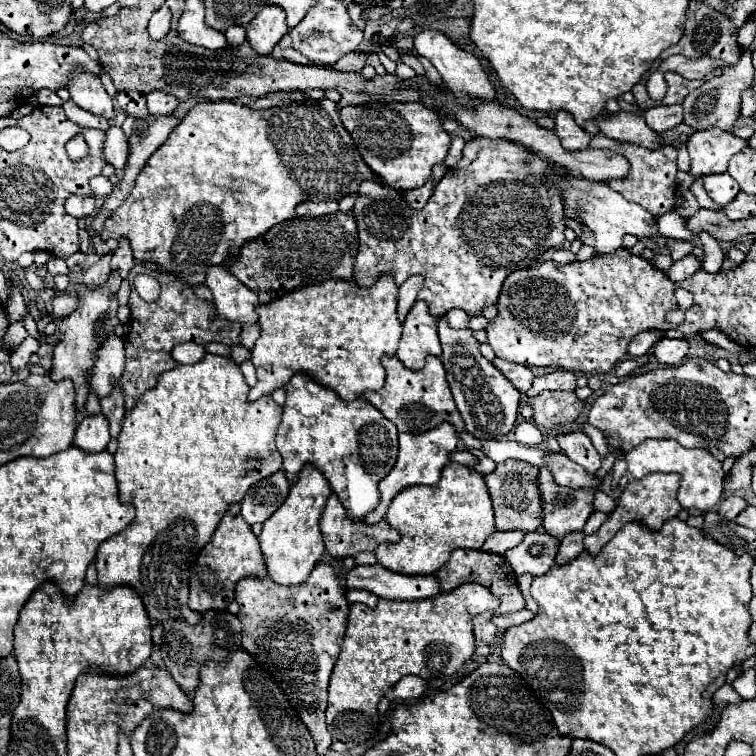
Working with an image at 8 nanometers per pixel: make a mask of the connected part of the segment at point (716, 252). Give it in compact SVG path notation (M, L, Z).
M701 232L697 234L699 240L703 240L703 252L705 252L705 260L703 260L703 270L705 272L719 272L721 270L721 262L723 262L723 252L719 248L719 244L711 238L709 232Z

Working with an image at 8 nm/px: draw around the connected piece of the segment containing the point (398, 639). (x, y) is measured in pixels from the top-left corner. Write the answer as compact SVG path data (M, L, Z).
M465 584L447 594L437 594L435 598L425 600L385 600L379 598L375 608L365 604L351 604L347 618L345 642L341 646L341 654L335 662L331 684L328 687L327 728L335 740L345 744L363 744L367 742L379 728L377 706L385 692L397 684L403 676L415 674L425 680L451 676L455 674L475 652L475 638L469 620L485 610L497 610L497 598L481 584Z

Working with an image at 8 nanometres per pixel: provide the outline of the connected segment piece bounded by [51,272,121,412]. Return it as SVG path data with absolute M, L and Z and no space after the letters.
M111 272L111 276L107 278L105 284L101 284L97 290L89 290L85 284L77 284L77 298L79 304L77 308L65 316L59 324L59 332L61 332L61 342L55 346L53 352L53 366L51 366L51 378L53 380L63 380L63 378L71 378L77 390L77 410L83 410L85 398L87 398L87 378L91 374L91 358L93 358L93 350L105 340L105 336L115 330L115 326L119 324L117 320L117 300L115 300L115 292L121 286L121 278L117 272Z

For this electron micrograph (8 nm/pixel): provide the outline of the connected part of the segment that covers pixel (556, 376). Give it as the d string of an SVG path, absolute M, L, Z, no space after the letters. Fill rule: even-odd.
M555 370L547 376L537 376L533 380L533 386L527 390L531 392L531 396L537 396L543 390L575 390L575 380L577 376L573 372L567 370Z

